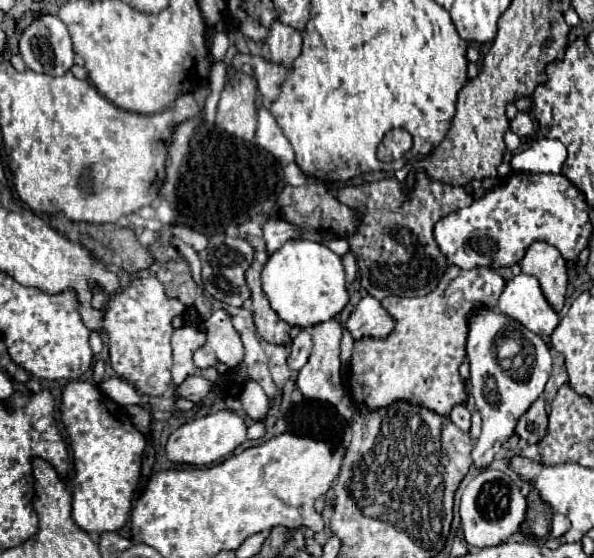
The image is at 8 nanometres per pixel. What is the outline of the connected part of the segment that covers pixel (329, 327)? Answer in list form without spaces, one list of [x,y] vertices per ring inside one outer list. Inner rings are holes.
[[[337,319],[317,323],[311,327],[311,337],[313,337],[313,353],[311,353],[307,365],[297,375],[297,387],[301,389],[303,397],[307,397],[307,399],[319,399],[319,401],[327,401],[331,405],[337,405],[341,401],[341,397],[345,395],[343,385],[341,385],[341,377],[339,377],[339,369],[341,369],[341,361],[339,361],[341,323]]]

